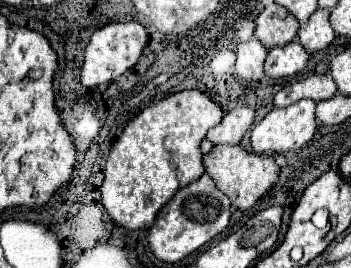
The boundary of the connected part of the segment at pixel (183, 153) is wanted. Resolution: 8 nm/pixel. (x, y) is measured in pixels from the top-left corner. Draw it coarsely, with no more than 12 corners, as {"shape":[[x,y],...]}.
{"shape":[[183,90],[137,114],[105,164],[125,230],[203,176],[221,108]]}

